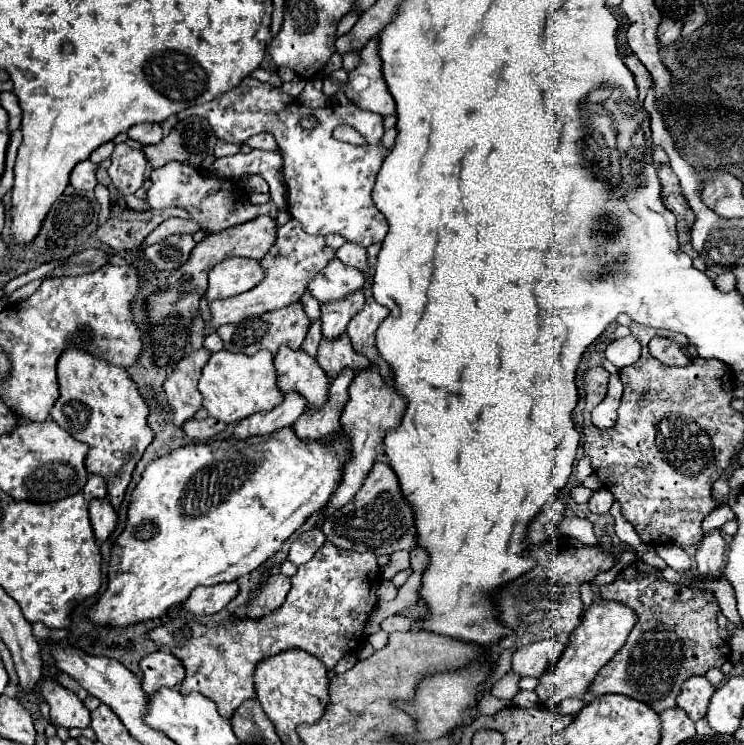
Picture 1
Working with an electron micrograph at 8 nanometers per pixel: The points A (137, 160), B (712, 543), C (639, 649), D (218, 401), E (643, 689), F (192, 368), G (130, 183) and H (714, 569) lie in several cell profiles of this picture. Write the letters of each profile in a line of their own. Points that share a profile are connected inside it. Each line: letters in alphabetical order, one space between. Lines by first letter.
A G
B H
C E
D
F

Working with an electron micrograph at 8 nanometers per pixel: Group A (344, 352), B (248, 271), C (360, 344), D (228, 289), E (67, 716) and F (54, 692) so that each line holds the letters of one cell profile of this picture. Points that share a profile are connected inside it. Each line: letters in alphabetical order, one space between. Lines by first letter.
A
B D
C
E F

